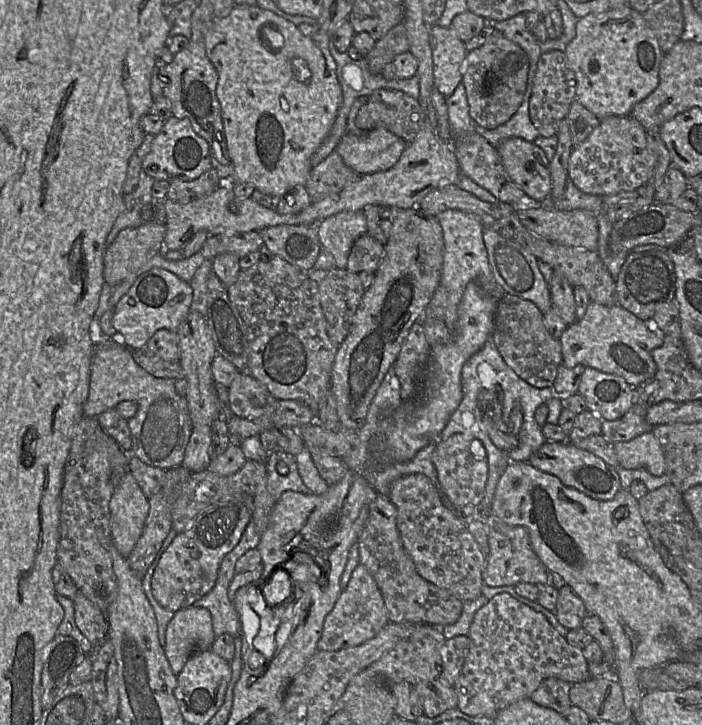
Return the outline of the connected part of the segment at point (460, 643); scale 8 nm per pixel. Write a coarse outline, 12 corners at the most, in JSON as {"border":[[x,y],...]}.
{"border":[[446,639],[440,650],[442,676],[454,686],[471,640]]}

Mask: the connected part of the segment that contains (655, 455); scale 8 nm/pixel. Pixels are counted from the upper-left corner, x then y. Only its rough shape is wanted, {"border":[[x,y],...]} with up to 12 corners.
{"border":[[652,431],[614,443],[619,465],[666,472],[664,452]]}

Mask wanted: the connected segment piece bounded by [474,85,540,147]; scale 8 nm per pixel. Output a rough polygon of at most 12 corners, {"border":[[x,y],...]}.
{"border":[[531,93],[509,121],[474,131],[495,147],[511,137],[534,142],[540,133],[530,119]]}

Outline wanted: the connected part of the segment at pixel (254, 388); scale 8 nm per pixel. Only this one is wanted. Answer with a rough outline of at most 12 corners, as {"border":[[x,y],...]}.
{"border":[[246,371],[227,389],[242,418],[271,413],[278,401]]}

